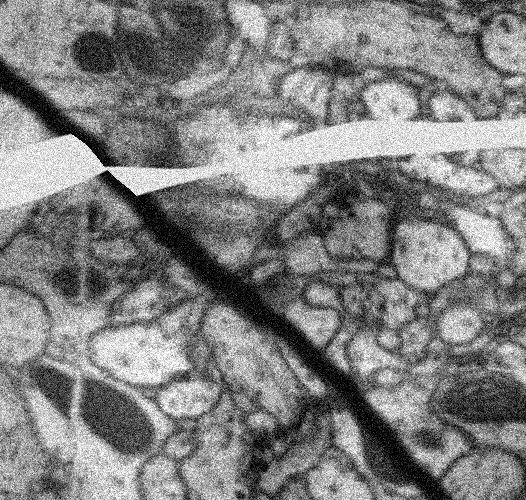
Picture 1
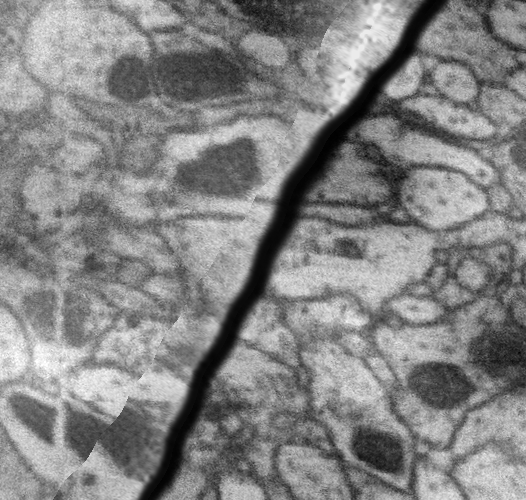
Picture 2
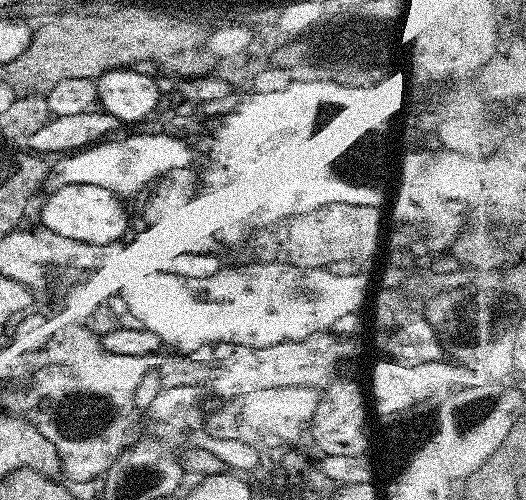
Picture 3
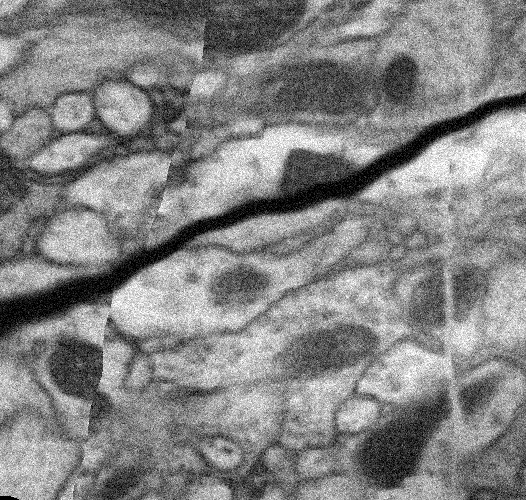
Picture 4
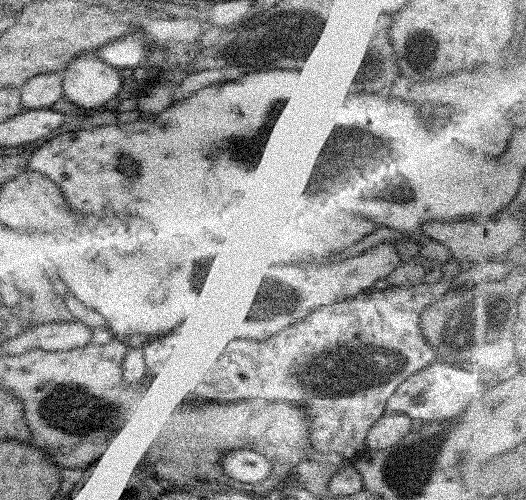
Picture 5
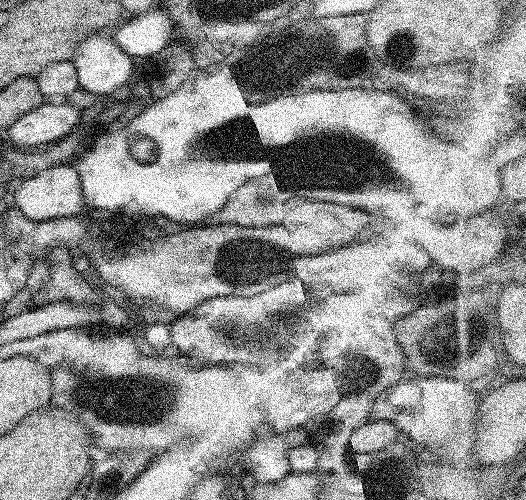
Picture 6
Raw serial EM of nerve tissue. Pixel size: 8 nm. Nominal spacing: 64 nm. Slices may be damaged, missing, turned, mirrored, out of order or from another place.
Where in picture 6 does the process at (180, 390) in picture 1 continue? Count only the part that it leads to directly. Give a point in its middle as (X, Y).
(371, 438)

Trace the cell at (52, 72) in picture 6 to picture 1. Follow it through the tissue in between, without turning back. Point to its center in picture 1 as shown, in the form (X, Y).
(456, 116)

